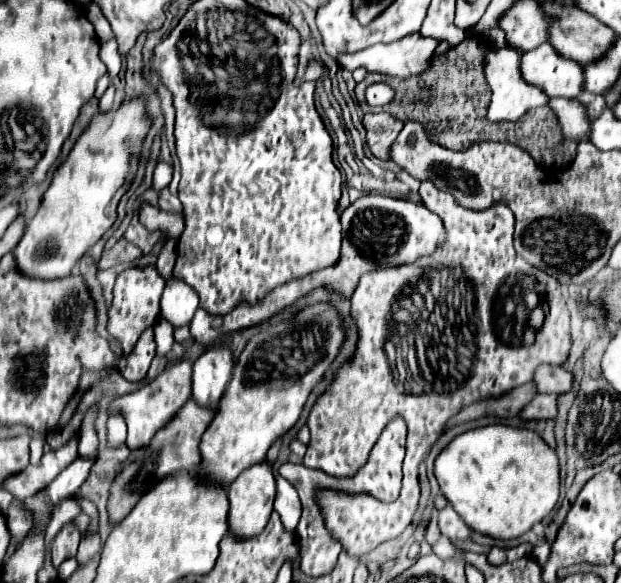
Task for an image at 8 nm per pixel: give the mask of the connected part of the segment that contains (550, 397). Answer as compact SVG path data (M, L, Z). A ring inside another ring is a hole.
M546 393L546 395L536 395L532 403L524 407L520 413L522 419L556 419L558 415L558 395L556 393Z

